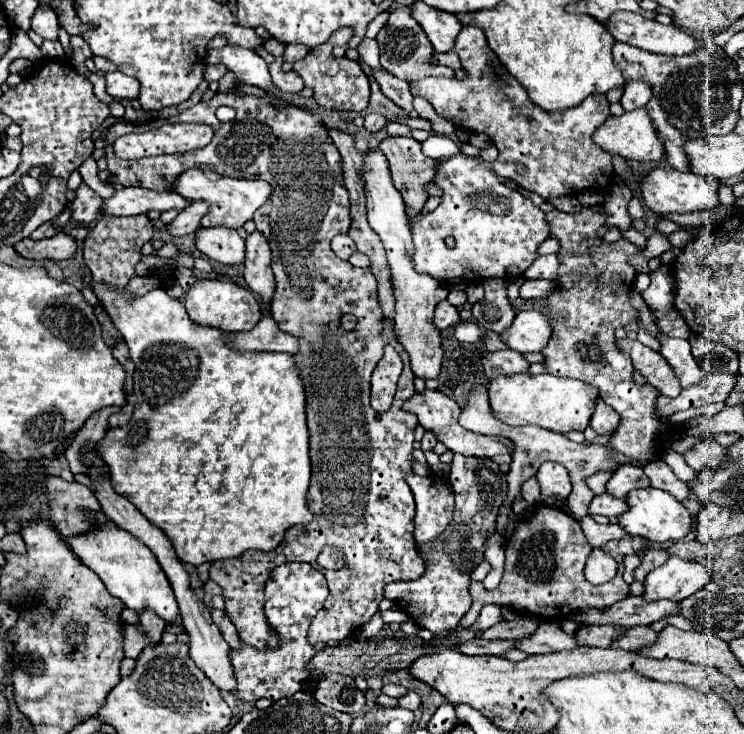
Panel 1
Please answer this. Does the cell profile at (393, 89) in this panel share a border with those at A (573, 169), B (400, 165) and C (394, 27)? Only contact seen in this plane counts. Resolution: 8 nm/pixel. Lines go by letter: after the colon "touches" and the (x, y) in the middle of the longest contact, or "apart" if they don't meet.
A: touches (410, 90)
B: apart
C: touches (395, 75)

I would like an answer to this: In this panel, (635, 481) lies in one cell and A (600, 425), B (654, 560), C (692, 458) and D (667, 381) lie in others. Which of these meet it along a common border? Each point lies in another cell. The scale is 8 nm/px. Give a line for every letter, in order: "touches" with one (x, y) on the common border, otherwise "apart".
A: apart
B: apart
C: apart
D: apart

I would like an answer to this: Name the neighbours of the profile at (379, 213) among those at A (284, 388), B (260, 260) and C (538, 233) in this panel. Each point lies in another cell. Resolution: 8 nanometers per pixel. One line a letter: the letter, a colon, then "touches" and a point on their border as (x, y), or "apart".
A: apart
B: apart
C: touches (413, 261)

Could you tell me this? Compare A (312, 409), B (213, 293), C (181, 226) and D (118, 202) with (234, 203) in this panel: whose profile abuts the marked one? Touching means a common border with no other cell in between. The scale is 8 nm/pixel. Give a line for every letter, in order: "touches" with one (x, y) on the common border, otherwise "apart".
A: touches (226, 175)
B: apart
C: touches (207, 208)
D: touches (180, 195)

